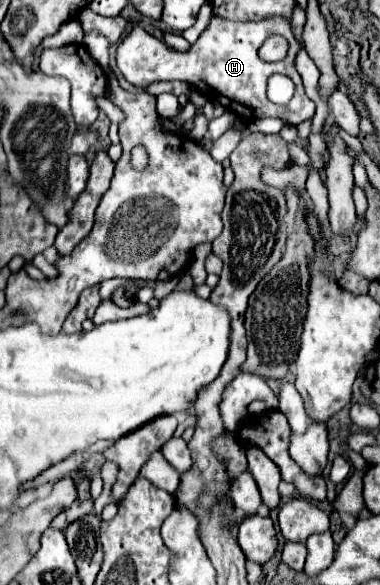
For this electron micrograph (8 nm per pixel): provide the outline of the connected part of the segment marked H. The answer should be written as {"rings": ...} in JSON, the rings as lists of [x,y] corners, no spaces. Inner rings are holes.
{"rings":[[[213,17],[209,27],[201,33],[197,43],[187,53],[179,53],[167,47],[163,41],[143,31],[139,25],[135,25],[133,31],[121,41],[117,49],[117,67],[131,85],[141,89],[149,87],[155,81],[185,81],[193,85],[201,95],[205,95],[205,91],[211,91],[213,95],[221,95],[223,99],[231,101],[223,105],[235,113],[237,113],[237,105],[241,105],[249,109],[251,119],[279,117],[289,121],[291,125],[299,125],[305,119],[313,117],[315,103],[305,95],[301,77],[293,65],[297,51],[299,51],[299,43],[295,41],[291,33],[291,25],[285,19],[275,17],[275,19],[243,23],[243,21],[227,21],[227,19]],[[271,35],[283,35],[289,41],[287,57],[275,63],[267,63],[257,55],[261,43]],[[275,73],[287,75],[295,83],[295,95],[287,105],[275,105],[267,99],[267,79]]]}

